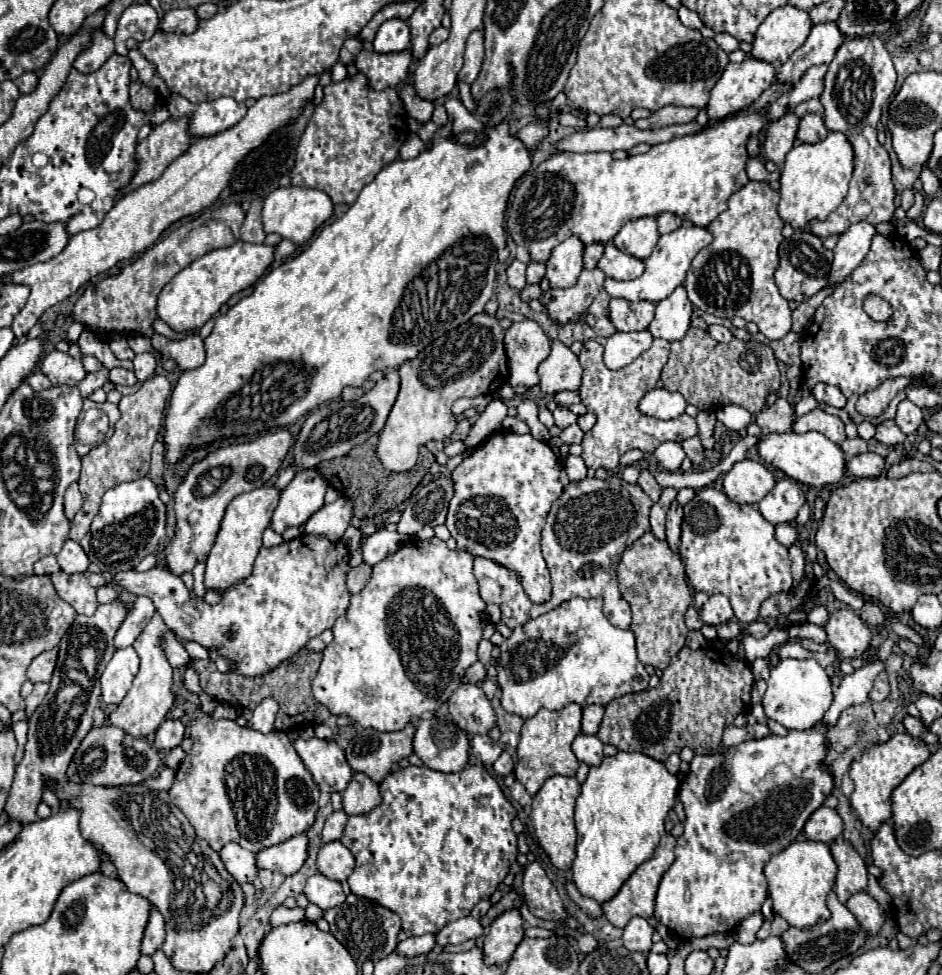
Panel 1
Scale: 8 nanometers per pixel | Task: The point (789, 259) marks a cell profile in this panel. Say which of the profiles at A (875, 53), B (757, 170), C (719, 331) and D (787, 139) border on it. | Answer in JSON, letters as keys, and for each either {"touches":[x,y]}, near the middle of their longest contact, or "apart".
{"A":{"touches":[814,234]},"B":"apart","C":"apart","D":"apart"}

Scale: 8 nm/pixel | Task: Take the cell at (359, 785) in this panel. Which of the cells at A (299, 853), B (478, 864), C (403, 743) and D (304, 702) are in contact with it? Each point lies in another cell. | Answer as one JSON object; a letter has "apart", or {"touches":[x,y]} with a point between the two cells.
{"A":"apart","B":{"touches":[374,808]},"C":{"touches":[367,776]},"D":"apart"}

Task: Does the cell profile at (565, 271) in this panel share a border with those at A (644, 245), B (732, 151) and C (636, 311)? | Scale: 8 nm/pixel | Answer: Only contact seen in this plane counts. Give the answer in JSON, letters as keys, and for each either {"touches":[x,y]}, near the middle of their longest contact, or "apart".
{"A":"apart","B":{"touches":[563,241]},"C":"apart"}

